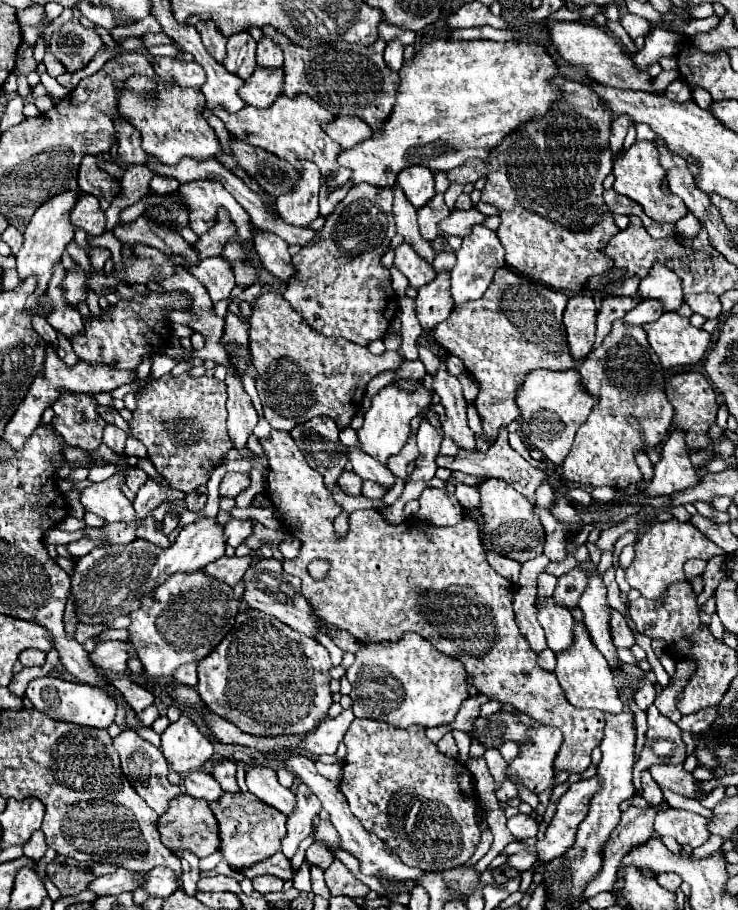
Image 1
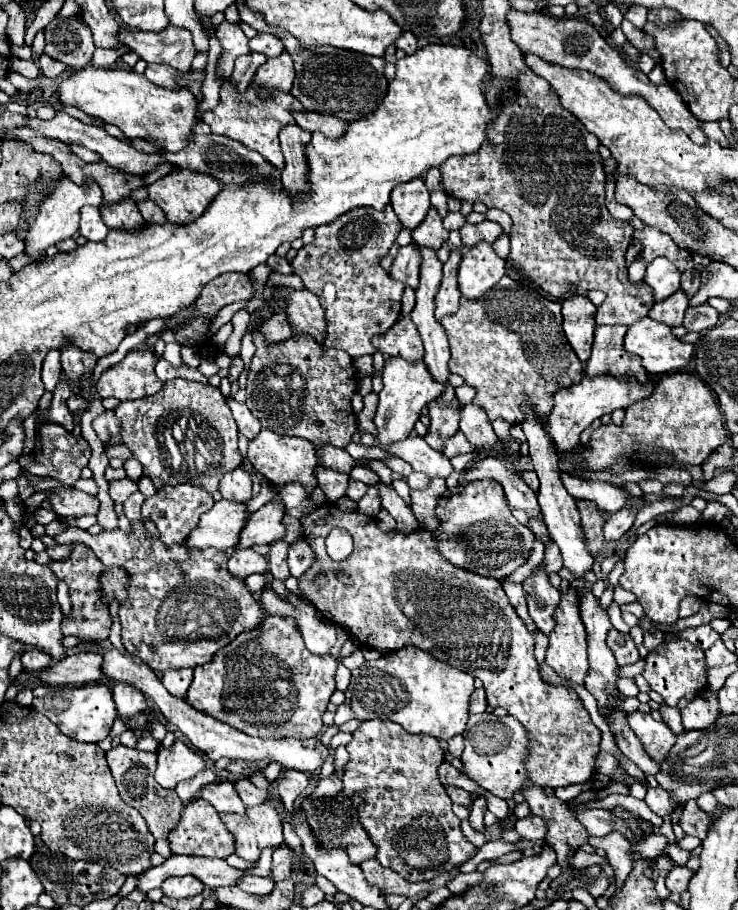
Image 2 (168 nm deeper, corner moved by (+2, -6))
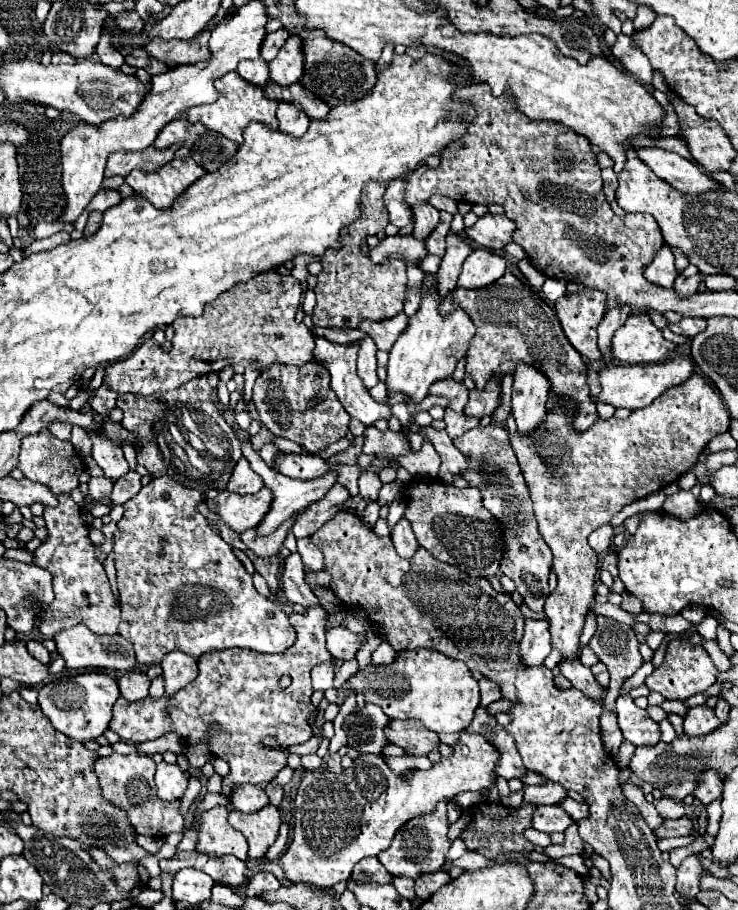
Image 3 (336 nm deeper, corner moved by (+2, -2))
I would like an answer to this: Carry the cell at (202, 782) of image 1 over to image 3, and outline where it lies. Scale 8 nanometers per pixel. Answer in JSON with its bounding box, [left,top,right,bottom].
[230,783,270,813]

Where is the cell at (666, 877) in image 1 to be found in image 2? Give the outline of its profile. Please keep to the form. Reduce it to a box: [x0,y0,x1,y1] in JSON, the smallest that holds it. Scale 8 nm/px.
[666,867,692,893]

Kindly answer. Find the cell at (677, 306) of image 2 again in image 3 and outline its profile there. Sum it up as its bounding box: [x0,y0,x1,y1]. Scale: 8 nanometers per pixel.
[674,273,702,297]

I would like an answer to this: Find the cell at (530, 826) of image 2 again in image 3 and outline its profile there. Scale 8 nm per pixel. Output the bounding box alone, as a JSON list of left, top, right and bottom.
[532,805,572,833]

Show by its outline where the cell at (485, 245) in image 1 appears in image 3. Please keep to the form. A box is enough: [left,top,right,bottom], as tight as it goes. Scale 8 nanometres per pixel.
[458,249,506,289]

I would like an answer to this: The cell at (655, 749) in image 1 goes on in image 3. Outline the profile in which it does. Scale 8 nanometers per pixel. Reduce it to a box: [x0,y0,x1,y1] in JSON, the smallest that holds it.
[616,695,660,745]

